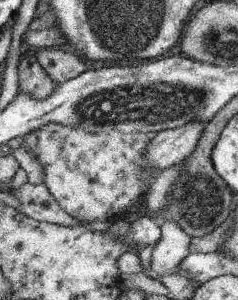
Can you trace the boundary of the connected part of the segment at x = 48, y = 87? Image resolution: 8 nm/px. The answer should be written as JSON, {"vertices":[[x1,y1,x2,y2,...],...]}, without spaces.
{"vertices":[[34,51,26,54,18,65,18,90,33,96,35,100,49,98,59,83,53,82,49,75,39,66]]}

